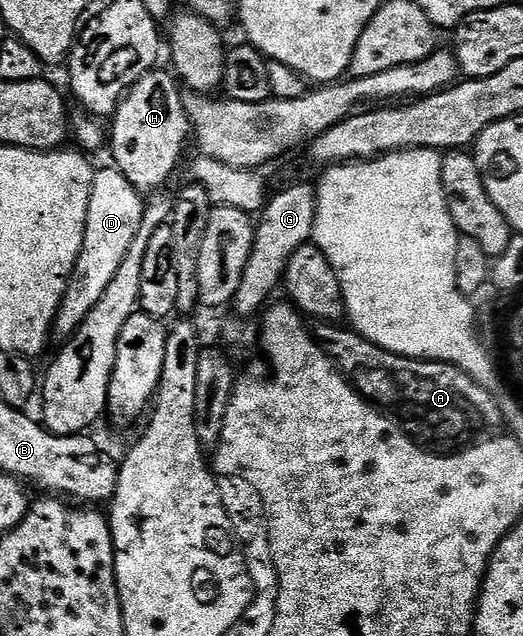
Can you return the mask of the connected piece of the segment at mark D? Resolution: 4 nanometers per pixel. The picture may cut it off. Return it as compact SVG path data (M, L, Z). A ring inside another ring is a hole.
M100 167L96 171L89 194L85 238L75 269L71 271L71 276L67 280L67 289L53 325L54 335L60 336L60 341L70 340L72 334L81 326L81 322L85 322L89 310L97 306L97 301L101 298L101 294L105 294L109 282L113 282L113 277L117 275L117 269L121 267L121 262L125 259L125 253L133 243L137 230L141 230L144 207L144 197L118 168Z

